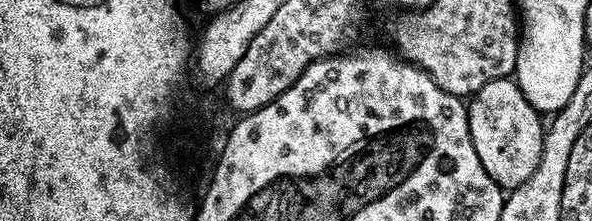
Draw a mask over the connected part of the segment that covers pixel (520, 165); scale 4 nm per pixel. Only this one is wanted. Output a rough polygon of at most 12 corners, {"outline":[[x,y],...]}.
{"outline":[[511,77],[471,95],[482,168],[505,191],[530,180],[545,123]]}

